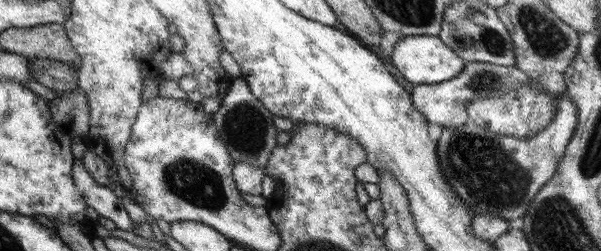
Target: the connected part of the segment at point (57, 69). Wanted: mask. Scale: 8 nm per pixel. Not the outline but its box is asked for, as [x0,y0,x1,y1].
[28,58,78,93]

